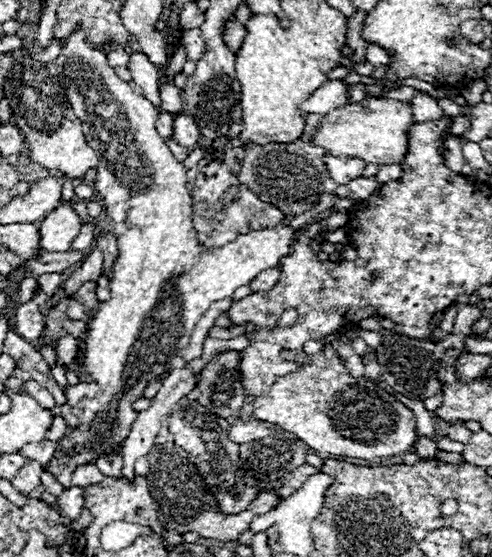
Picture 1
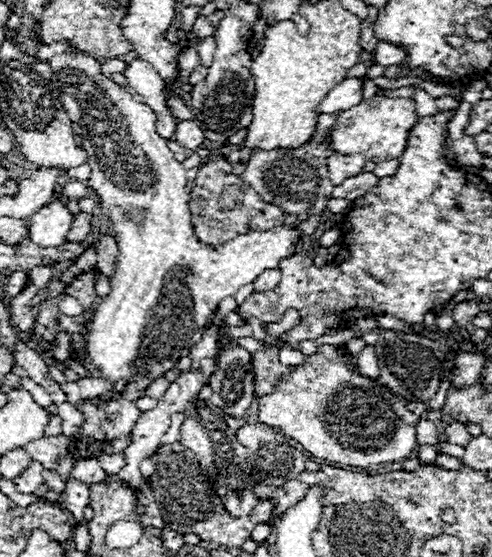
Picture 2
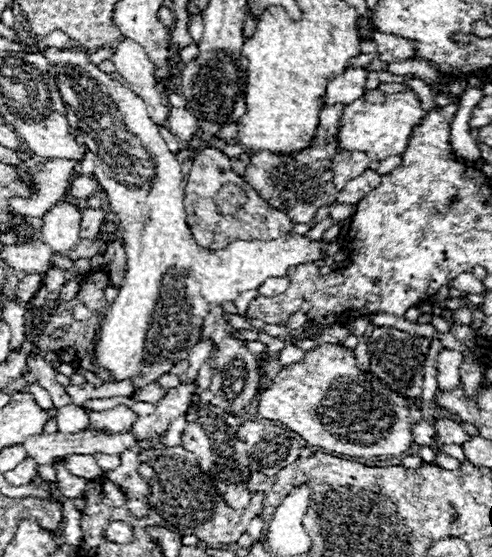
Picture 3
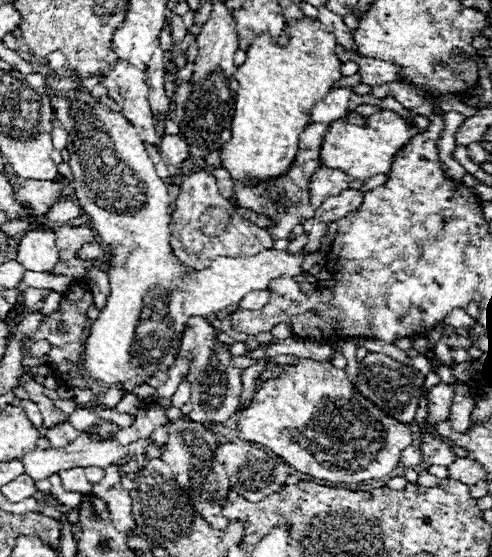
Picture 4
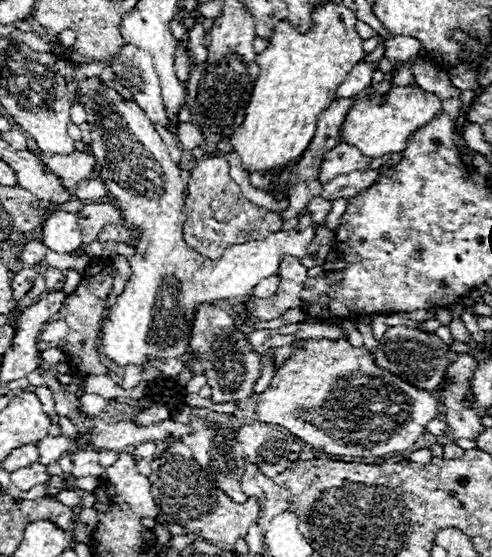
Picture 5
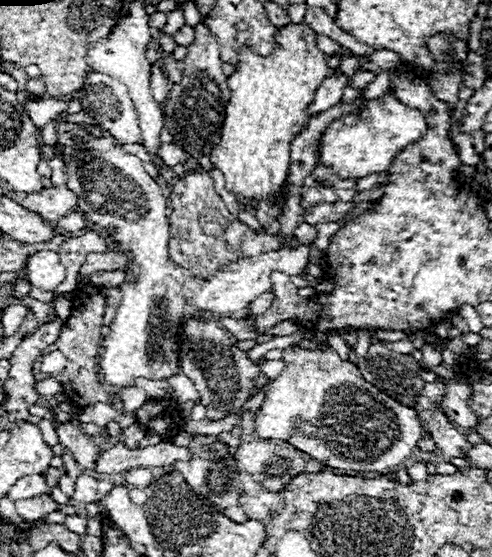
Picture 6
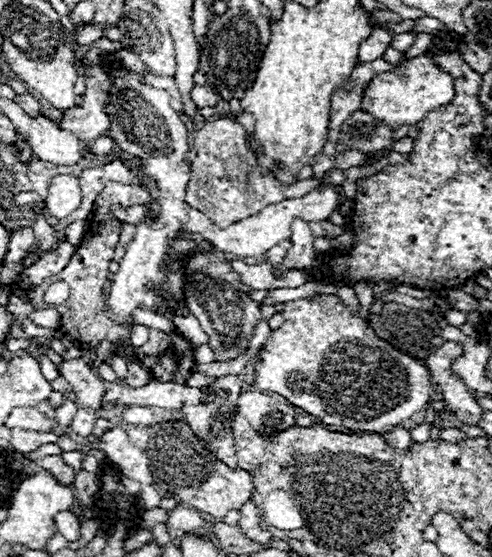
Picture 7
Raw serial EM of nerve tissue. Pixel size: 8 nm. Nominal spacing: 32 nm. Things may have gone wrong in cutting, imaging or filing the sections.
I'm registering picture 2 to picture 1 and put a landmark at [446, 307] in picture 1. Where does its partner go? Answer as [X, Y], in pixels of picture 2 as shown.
[444, 302]

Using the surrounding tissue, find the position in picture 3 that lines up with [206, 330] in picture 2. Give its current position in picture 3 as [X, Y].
[204, 333]

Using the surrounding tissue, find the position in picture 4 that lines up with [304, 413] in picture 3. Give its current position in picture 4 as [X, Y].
[290, 438]

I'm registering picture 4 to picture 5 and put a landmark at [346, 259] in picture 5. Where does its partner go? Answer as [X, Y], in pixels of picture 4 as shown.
[336, 278]

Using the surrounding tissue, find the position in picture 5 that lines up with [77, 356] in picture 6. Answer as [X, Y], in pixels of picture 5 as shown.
[82, 327]

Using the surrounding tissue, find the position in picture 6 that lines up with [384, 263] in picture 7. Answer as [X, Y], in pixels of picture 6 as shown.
[363, 308]

